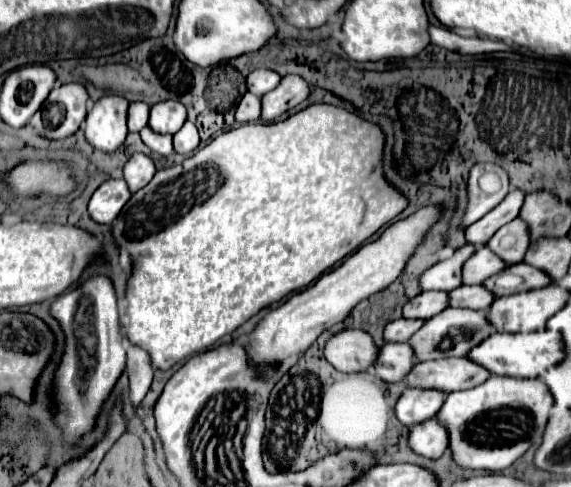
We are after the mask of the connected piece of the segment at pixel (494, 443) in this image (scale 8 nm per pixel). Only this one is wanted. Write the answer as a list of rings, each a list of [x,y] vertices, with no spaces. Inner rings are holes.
[[[491,375],[485,383],[445,397],[435,419],[447,429],[453,461],[463,469],[503,471],[531,445],[541,443],[553,397],[541,379]]]

